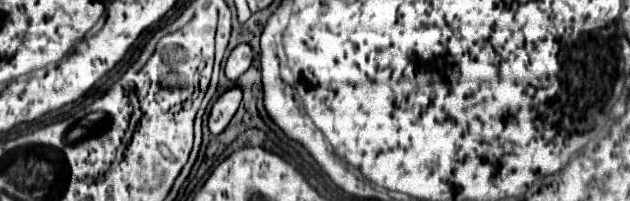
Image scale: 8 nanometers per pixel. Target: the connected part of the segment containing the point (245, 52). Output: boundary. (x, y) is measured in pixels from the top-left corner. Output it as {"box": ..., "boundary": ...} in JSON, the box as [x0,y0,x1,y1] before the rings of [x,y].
{"box":[224,43,254,81],"boundary":[[[242,43],[242,45],[234,47],[228,61],[226,61],[226,69],[224,69],[226,77],[230,81],[236,81],[250,67],[252,59],[254,59],[254,53],[252,53],[252,47],[248,43]]]}

